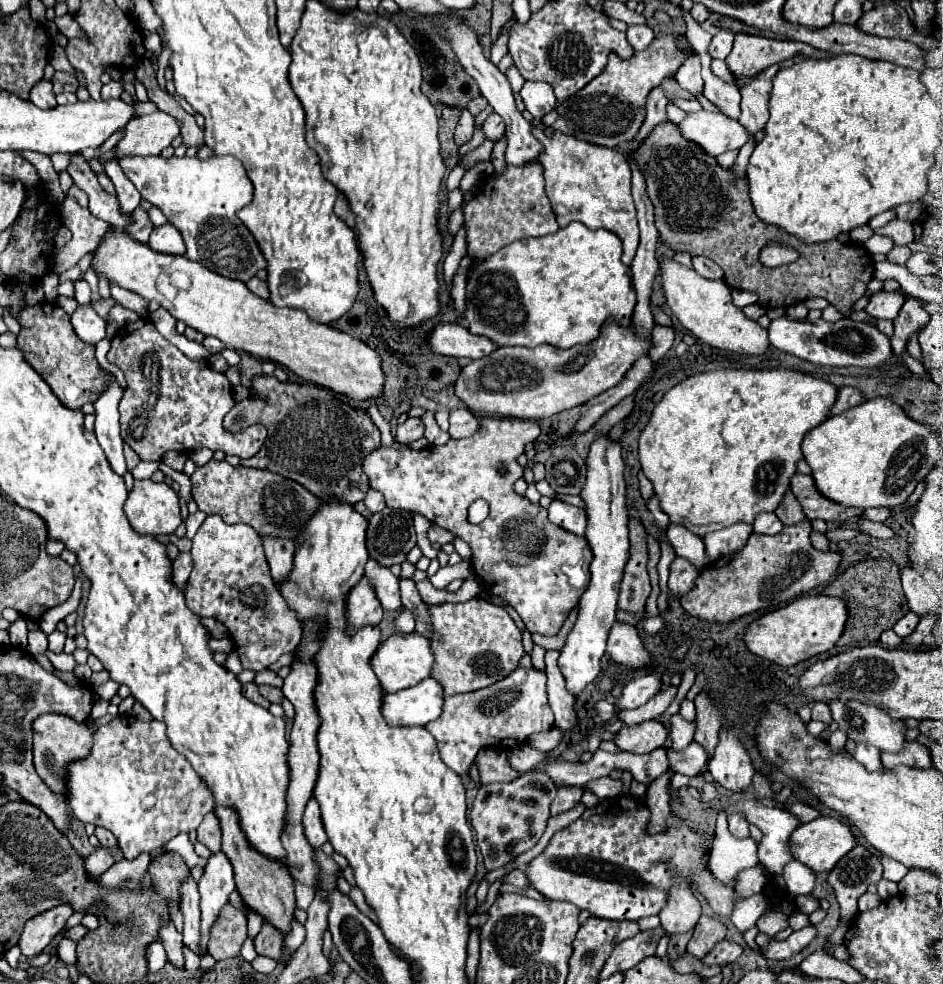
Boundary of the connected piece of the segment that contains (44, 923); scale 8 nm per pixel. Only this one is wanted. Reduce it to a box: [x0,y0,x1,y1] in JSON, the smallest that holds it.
[20,905,72,957]

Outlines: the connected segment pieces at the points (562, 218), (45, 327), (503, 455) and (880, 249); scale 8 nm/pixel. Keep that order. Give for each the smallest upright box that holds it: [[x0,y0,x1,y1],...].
[[534,125,638,265],[18,303,108,409],[362,417,592,635],[864,235,894,253]]

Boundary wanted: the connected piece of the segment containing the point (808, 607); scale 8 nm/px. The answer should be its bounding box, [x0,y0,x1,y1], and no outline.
[744,595,846,667]

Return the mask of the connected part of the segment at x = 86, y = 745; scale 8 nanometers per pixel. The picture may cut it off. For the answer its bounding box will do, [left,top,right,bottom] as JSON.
[34,713,92,799]

